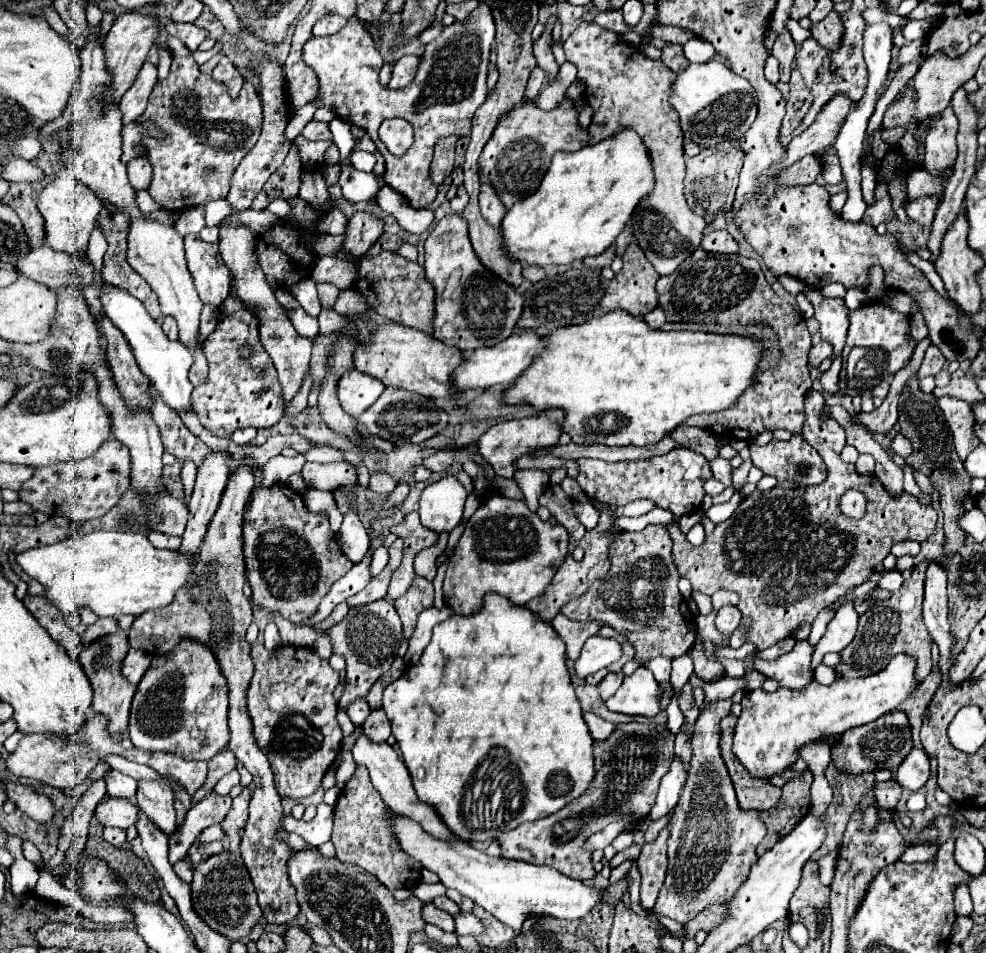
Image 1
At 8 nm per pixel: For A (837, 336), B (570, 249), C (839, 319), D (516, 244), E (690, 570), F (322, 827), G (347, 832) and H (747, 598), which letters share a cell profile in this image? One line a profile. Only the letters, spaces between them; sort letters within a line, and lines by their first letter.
A C
B D
E H
F
G

